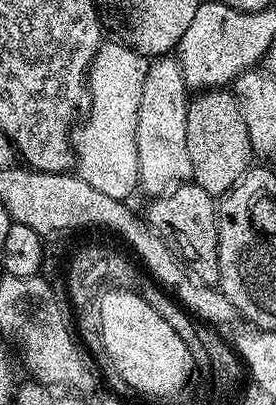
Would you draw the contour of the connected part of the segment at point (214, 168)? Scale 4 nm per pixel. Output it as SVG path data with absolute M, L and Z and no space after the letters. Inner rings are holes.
M208 88L188 101L185 148L189 148L194 185L205 188L205 192L212 196L226 194L251 169L253 151L249 132L245 128L245 120L241 120L241 108L230 89Z

